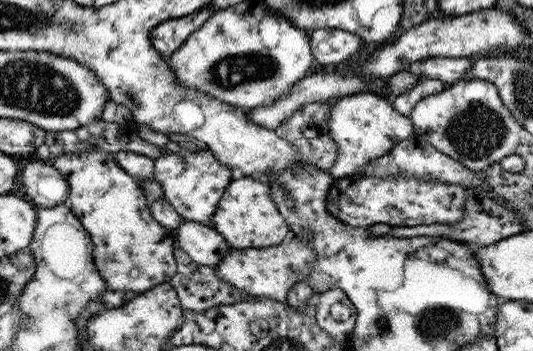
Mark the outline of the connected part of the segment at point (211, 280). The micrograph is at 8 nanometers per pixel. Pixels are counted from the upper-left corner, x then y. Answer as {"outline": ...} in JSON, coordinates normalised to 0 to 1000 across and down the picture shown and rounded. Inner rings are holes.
{"outline":[[[326,675],[323,678],[328,775],[315,803],[326,821],[343,886],[353,880],[356,886],[375,889],[394,875],[437,869],[447,860],[469,855],[471,840],[460,838],[448,823],[443,823],[437,812],[424,809],[422,801],[417,801],[417,795],[402,778],[396,761],[364,749],[345,715],[338,709],[336,692],[326,684]]]}

